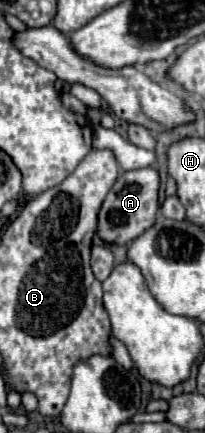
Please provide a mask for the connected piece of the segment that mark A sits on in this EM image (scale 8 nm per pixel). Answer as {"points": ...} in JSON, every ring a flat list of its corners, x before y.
{"points":[[156,168,122,172,102,204,98,216,98,236,104,242,128,244,140,234,144,234,150,226,154,226,156,212,158,212,158,188,160,188,160,176]]}

